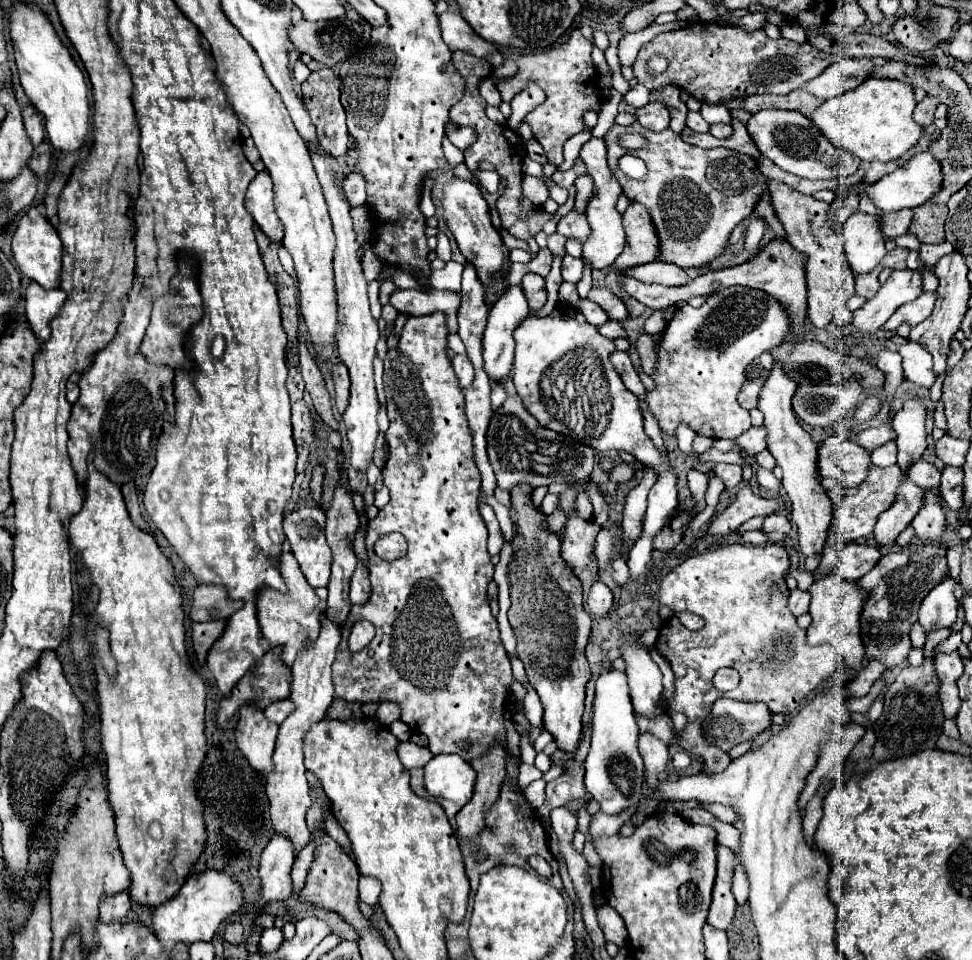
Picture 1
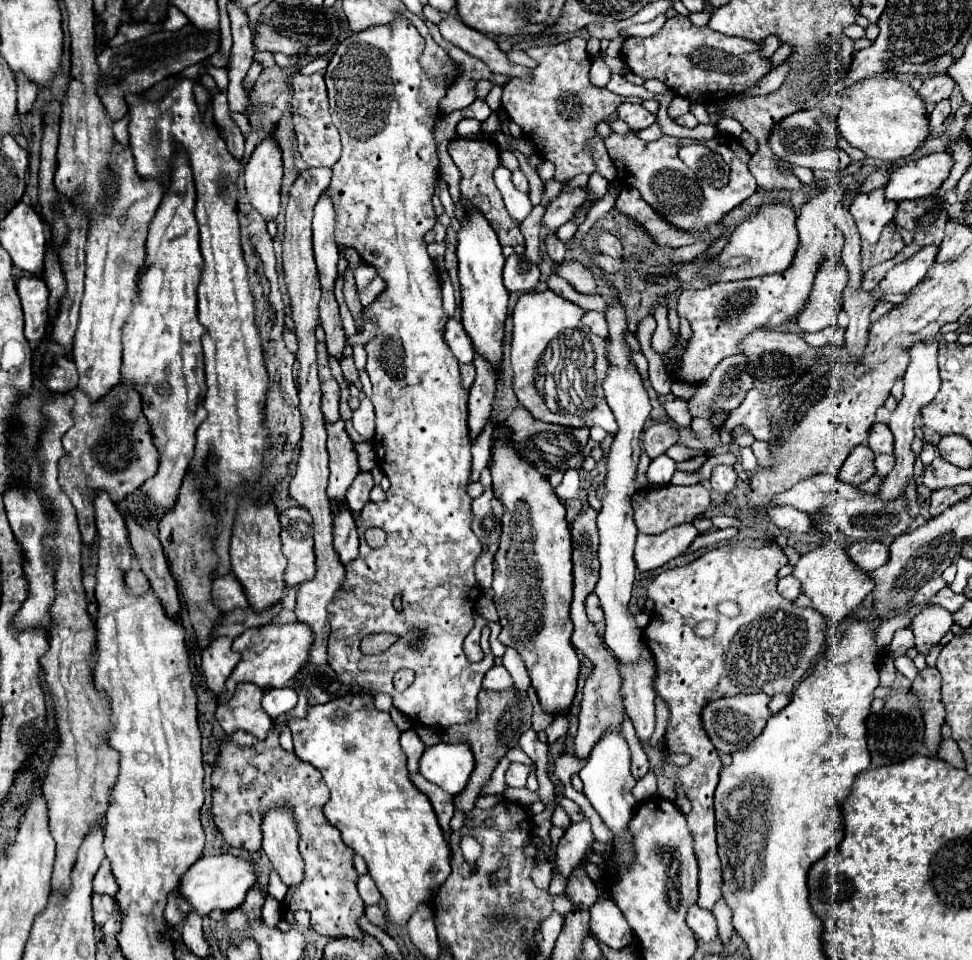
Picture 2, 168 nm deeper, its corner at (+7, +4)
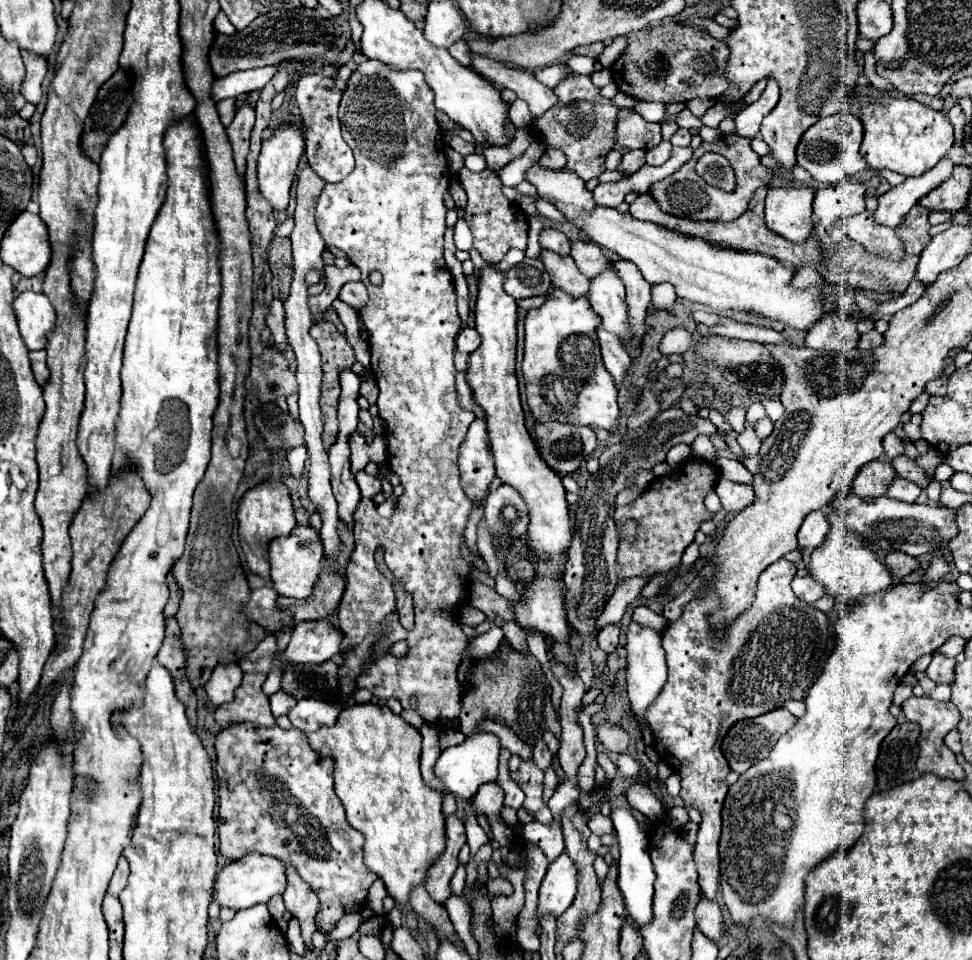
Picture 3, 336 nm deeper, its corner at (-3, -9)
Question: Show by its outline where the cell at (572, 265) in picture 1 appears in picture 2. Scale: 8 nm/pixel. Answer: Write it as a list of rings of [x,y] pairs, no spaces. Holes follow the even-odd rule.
[[[548,233],[544,237],[544,243],[546,243],[546,253],[550,255],[550,259],[554,263],[562,263],[564,261],[564,243],[556,237],[556,233]]]

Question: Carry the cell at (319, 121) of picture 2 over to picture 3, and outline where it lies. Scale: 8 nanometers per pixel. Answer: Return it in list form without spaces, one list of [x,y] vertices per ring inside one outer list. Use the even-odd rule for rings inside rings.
[[[306,74],[296,82],[294,98],[306,128],[308,164],[324,182],[330,182],[330,184],[344,180],[354,170],[354,154],[340,134],[340,120],[338,120],[340,96],[342,96],[342,90],[336,86],[334,78],[328,78],[322,74]]]

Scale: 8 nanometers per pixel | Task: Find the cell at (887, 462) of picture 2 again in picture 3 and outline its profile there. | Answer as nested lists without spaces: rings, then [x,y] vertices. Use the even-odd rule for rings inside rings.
[[[896,476],[896,480],[892,480],[892,484],[888,486],[886,496],[902,500],[902,502],[914,502],[920,496],[920,492],[922,492],[922,488],[916,488],[916,484],[912,484],[910,480]]]

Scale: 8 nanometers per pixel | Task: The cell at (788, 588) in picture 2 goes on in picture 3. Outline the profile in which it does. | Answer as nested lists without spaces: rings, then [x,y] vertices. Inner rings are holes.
[[[812,576],[794,578],[794,580],[792,580],[792,590],[794,590],[794,594],[796,594],[800,600],[804,600],[804,602],[808,602],[808,604],[814,604],[818,598],[824,596],[824,588],[822,588],[820,584],[816,584],[816,582],[812,580]]]

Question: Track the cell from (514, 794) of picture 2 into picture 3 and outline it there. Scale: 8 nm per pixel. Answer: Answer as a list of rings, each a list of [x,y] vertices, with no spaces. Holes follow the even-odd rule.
[[[502,750],[500,752],[500,774],[498,774],[498,786],[504,790],[504,806],[518,810],[524,802],[524,792],[516,786],[516,782],[510,778],[510,770],[508,770],[508,758],[510,752]]]

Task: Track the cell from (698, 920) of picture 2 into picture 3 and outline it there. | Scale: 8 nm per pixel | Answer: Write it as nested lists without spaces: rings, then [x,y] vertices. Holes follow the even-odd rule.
[[[702,898],[696,906],[696,924],[698,924],[698,930],[704,932],[704,936],[718,942],[724,932],[724,918],[722,918],[720,906],[716,902]]]

